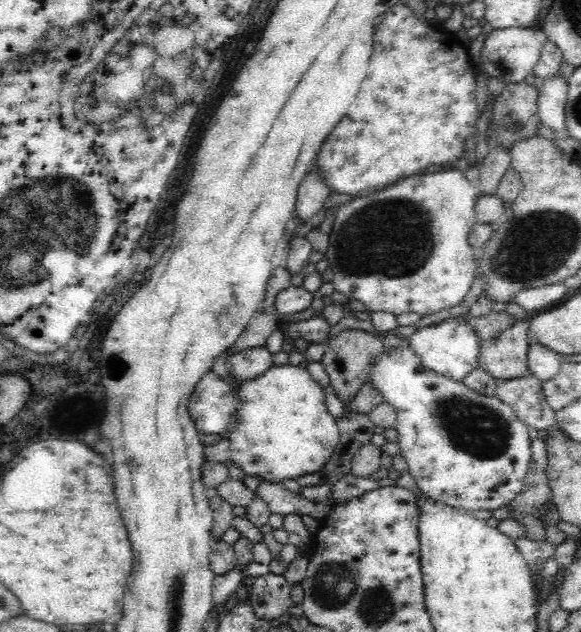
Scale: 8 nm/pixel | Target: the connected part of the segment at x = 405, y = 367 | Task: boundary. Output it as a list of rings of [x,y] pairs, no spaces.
[[[397,346],[396,348],[384,348],[384,350],[374,359],[371,365],[371,373],[369,373],[368,382],[379,392],[385,403],[391,405],[396,411],[397,441],[401,447],[400,455],[403,456],[407,463],[408,472],[415,479],[418,488],[426,496],[435,501],[446,503],[454,508],[461,508],[472,512],[475,509],[493,510],[508,505],[512,502],[517,494],[521,493],[524,481],[529,471],[532,460],[531,446],[532,439],[527,432],[527,426],[517,418],[515,410],[505,402],[501,401],[497,396],[479,394],[463,382],[455,381],[445,375],[435,374],[431,370],[427,370],[421,362],[421,358],[417,357],[415,350],[411,346]]]

